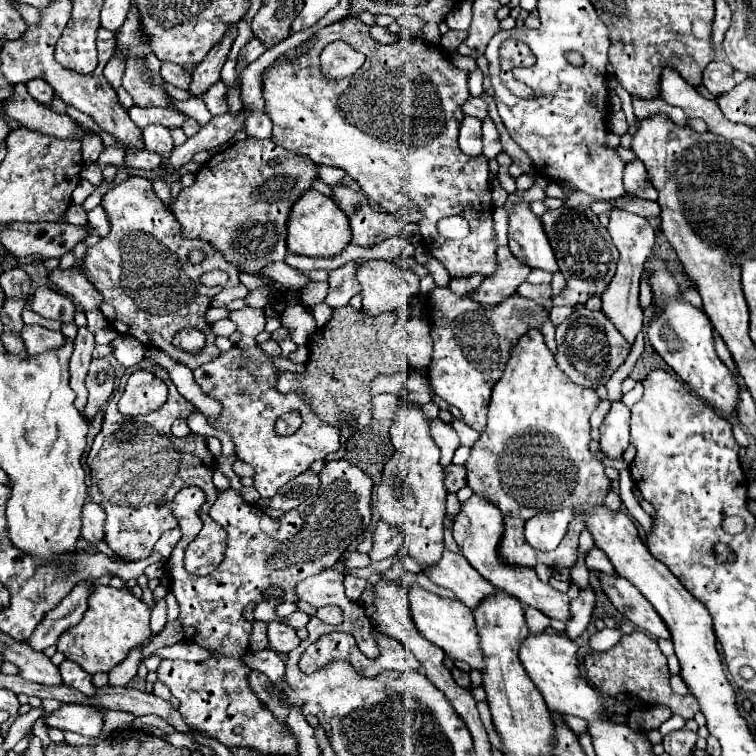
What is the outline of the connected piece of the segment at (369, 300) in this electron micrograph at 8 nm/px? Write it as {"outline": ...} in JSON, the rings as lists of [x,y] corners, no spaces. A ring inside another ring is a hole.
{"outline":[[[386,260],[364,262],[356,278],[362,284],[362,310],[368,316],[398,312],[420,290],[420,278],[412,268],[398,268]]]}

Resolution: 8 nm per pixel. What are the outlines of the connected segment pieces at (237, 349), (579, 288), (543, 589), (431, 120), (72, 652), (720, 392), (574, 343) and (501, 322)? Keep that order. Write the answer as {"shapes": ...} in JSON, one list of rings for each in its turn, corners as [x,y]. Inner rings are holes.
{"shapes":[[[[246,306],[236,312],[236,324],[242,332],[242,340],[220,358],[196,368],[194,378],[206,394],[212,394],[224,406],[222,416],[216,420],[214,428],[230,432],[238,458],[254,466],[256,470],[254,488],[260,492],[262,498],[272,498],[272,494],[276,494],[282,484],[308,470],[314,460],[336,452],[340,448],[340,430],[324,424],[298,394],[284,396],[274,388],[276,368],[272,366],[270,358],[258,348],[254,338],[264,330],[264,310]],[[292,410],[302,414],[302,426],[290,436],[278,436],[274,430],[276,420]]],[[[562,206],[546,212],[542,216],[542,224],[552,244],[552,250],[556,254],[558,268],[566,278],[566,288],[552,300],[554,306],[576,306],[576,304],[584,304],[592,296],[602,296],[608,282],[616,274],[618,250],[608,230],[600,224],[598,216],[584,206],[576,206],[576,208]]],[[[472,496],[470,500],[466,500],[460,508],[460,514],[454,520],[452,526],[454,532],[454,540],[460,546],[462,556],[470,562],[470,566],[474,566],[488,582],[492,582],[498,590],[504,590],[508,594],[512,594],[516,600],[520,600],[524,606],[532,606],[536,610],[540,610],[542,614],[546,614],[548,618],[560,620],[560,622],[568,622],[570,618],[570,598],[558,590],[554,590],[550,584],[542,582],[536,576],[534,568],[524,568],[524,566],[508,566],[500,554],[500,538],[504,534],[504,520],[502,520],[502,512],[488,502],[486,498],[480,496]]],[[[354,16],[320,28],[312,38],[312,50],[300,56],[296,62],[268,68],[262,76],[262,90],[266,100],[266,114],[274,124],[272,140],[286,150],[296,154],[306,154],[320,166],[334,166],[346,170],[354,178],[364,194],[380,204],[384,212],[396,212],[400,200],[416,200],[424,218],[420,220],[420,232],[424,244],[436,260],[444,264],[452,278],[468,278],[474,274],[492,276],[496,272],[496,242],[492,226],[492,202],[488,184],[488,158],[486,156],[466,156],[458,148],[458,130],[464,118],[462,104],[470,98],[466,86],[468,74],[456,68],[438,44],[428,40],[404,40],[380,46],[368,32],[368,26]],[[330,42],[348,42],[354,50],[366,56],[366,62],[358,70],[356,80],[326,80],[320,74],[320,50]],[[460,214],[470,222],[470,234],[464,240],[448,240],[436,232],[436,222]]],[[[96,586],[88,604],[90,606],[84,614],[84,620],[60,636],[58,652],[66,654],[66,660],[82,666],[82,670],[90,676],[98,672],[110,672],[128,656],[130,650],[146,644],[152,638],[150,608],[130,590]]],[[[652,254],[644,266],[650,272],[650,284],[654,290],[656,300],[656,312],[652,316],[652,322],[648,326],[648,342],[652,348],[662,356],[662,360],[702,398],[706,400],[714,410],[722,410],[726,414],[734,414],[740,404],[740,388],[732,380],[730,370],[724,366],[724,362],[718,358],[714,350],[714,338],[712,338],[712,324],[706,318],[706,314],[698,308],[694,308],[688,302],[678,302],[678,286],[676,280],[672,280],[668,268],[664,262]]],[[[588,308],[574,310],[558,328],[556,328],[556,364],[558,368],[576,384],[586,388],[598,388],[608,382],[608,378],[624,364],[630,354],[632,344],[620,336],[620,332],[608,322],[608,318],[598,312],[590,312]]],[[[434,288],[430,292],[432,300],[432,340],[434,352],[428,366],[428,378],[434,394],[438,394],[450,406],[462,412],[462,420],[476,432],[484,432],[488,402],[496,380],[502,376],[504,366],[510,358],[510,348],[516,344],[518,336],[530,328],[540,328],[546,314],[536,302],[510,296],[494,310],[484,310],[482,304],[472,302],[466,296],[454,294],[450,288]],[[524,312],[532,312],[532,320],[524,318]]]]}

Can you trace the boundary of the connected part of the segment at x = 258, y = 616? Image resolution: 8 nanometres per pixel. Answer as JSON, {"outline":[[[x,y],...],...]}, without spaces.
{"outline":[[[271,600],[257,604],[253,612],[254,620],[261,620],[266,623],[275,621],[286,624],[286,619],[280,618],[275,613],[275,608],[280,603],[282,603],[281,600]]]}

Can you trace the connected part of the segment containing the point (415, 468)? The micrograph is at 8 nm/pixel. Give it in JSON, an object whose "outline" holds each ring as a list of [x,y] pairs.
{"outline":[[[408,392],[400,394],[402,408],[390,428],[390,440],[396,446],[394,456],[386,462],[382,482],[376,486],[376,508],[382,522],[398,528],[404,536],[404,546],[422,570],[436,564],[444,550],[444,468],[440,466],[440,448],[430,436],[430,426],[420,408],[408,402]]]}

